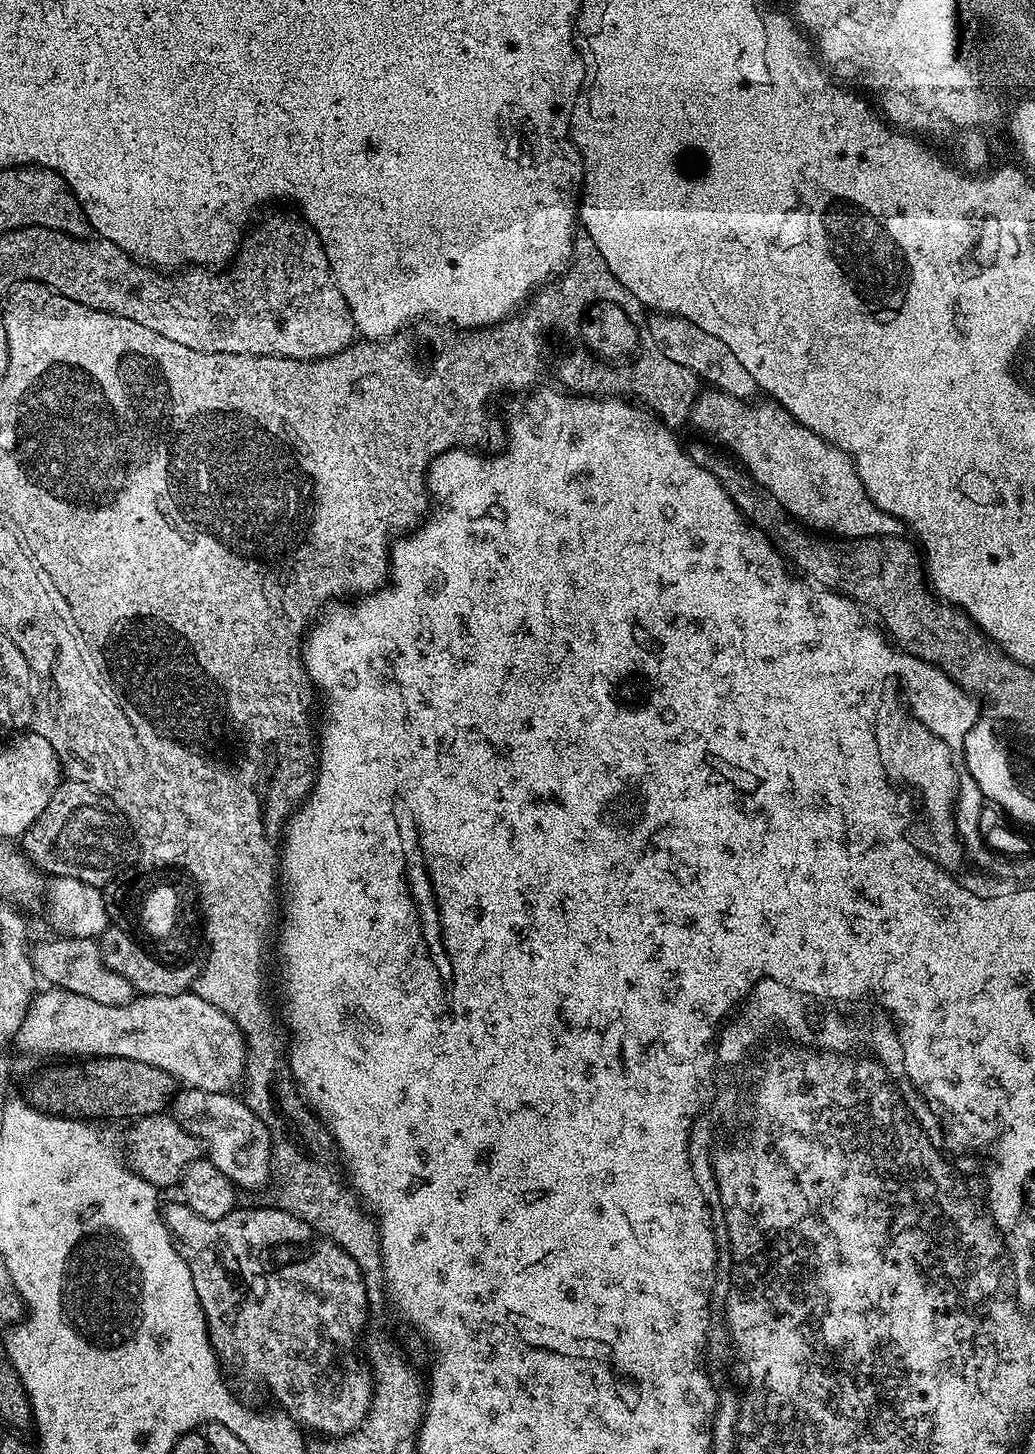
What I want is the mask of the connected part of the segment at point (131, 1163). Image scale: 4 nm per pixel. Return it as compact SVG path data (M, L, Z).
M156 1112L153 1116L139 1117L139 1119L137 1119L129 1128L132 1129L128 1132L126 1163L132 1171L137 1172L146 1182L153 1184L157 1190L172 1188L175 1184L177 1187L177 1185L183 1181L184 1173L187 1172L191 1164L193 1164L195 1160L201 1159L202 1145L200 1141L191 1136L190 1133L177 1122L175 1115Z

